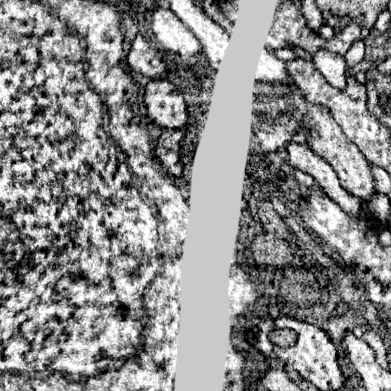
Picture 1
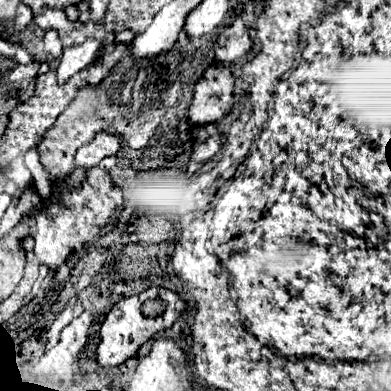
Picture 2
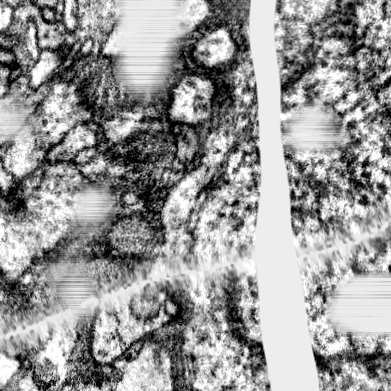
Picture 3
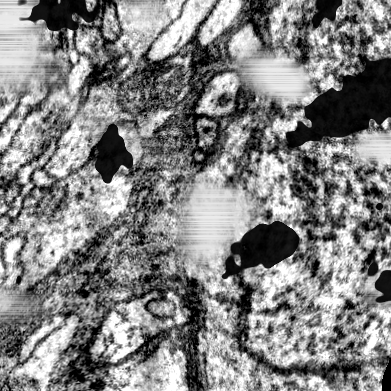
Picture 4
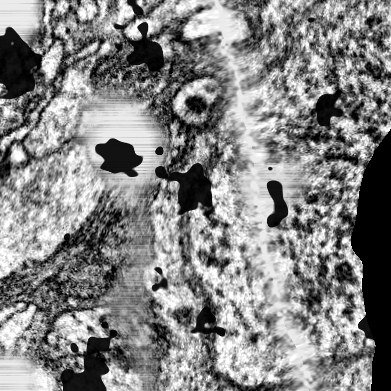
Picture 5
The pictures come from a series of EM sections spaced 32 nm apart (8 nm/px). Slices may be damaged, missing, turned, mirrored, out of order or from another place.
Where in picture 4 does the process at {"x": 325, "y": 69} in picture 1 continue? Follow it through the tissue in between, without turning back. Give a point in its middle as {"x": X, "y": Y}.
{"x": 79, "y": 74}

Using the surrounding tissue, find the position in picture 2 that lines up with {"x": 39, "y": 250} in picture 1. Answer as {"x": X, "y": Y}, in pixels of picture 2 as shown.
{"x": 353, "y": 233}

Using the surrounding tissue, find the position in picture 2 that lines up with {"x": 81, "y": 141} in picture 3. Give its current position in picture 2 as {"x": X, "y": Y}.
{"x": 105, "y": 146}

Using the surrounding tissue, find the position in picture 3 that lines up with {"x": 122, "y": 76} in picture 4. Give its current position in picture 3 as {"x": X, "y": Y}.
{"x": 83, "y": 71}

